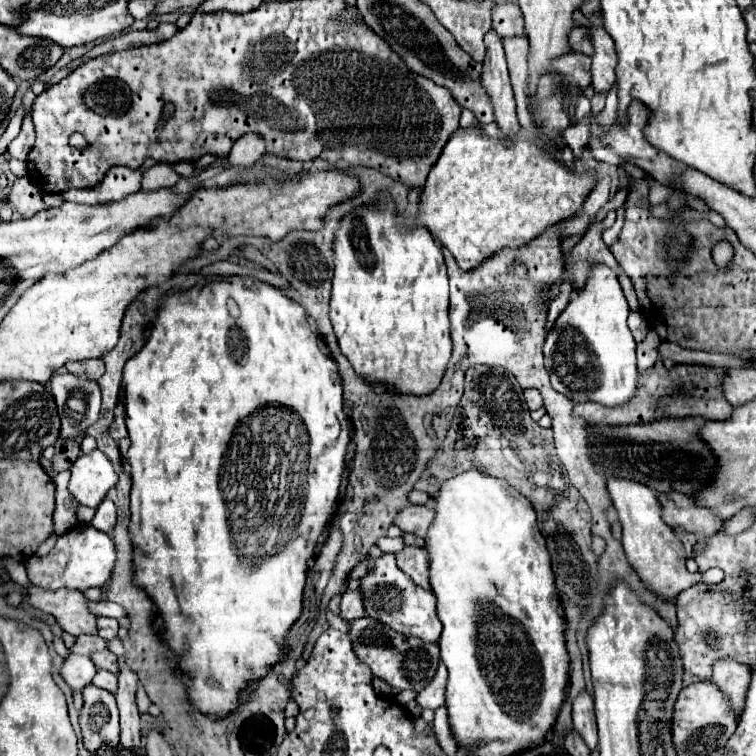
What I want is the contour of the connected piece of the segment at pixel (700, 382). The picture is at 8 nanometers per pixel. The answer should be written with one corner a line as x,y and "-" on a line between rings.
661,358
657,360
653,372
639,372
637,394
631,404
623,408
603,408
595,402
575,404
575,418
585,420
587,424
611,424
611,426
631,426
647,424
661,418
681,418
681,416
703,416
705,420
727,420
731,418
733,406
723,396
723,368
707,368
699,364
675,364
673,370
665,370

